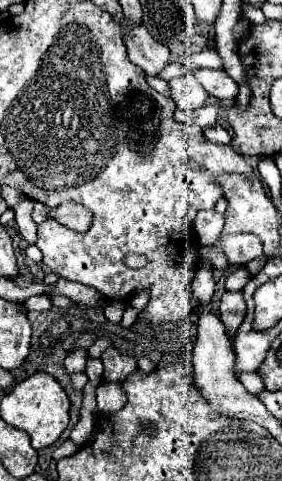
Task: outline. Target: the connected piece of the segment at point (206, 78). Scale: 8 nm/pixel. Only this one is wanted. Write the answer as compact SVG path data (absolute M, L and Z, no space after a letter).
M195 68L193 76L203 84L203 88L215 96L217 100L235 100L239 94L239 86L235 80L229 78L225 70L211 70L211 68Z

